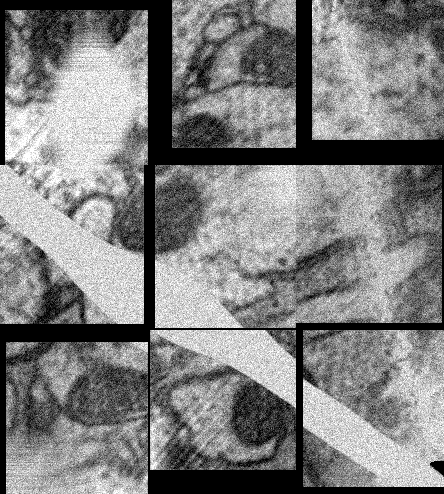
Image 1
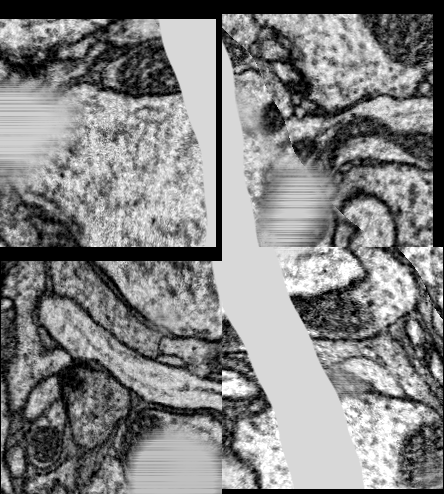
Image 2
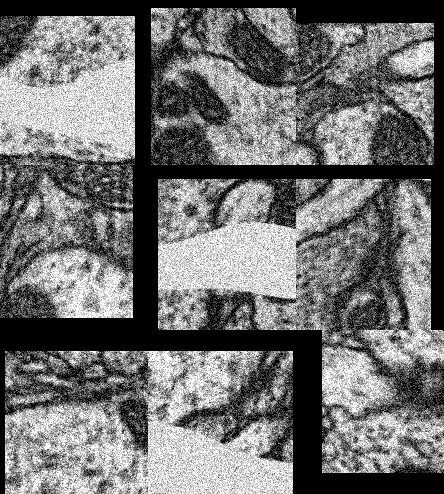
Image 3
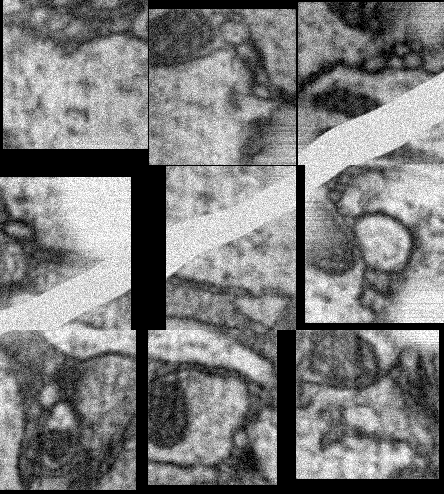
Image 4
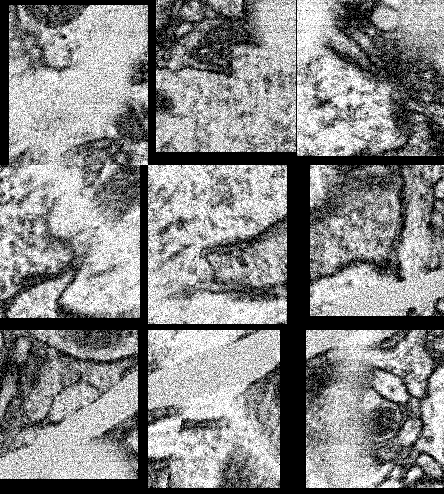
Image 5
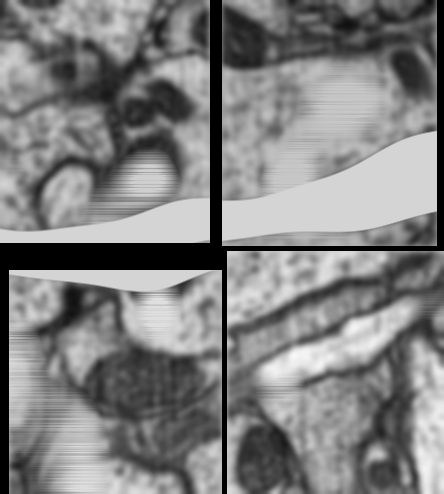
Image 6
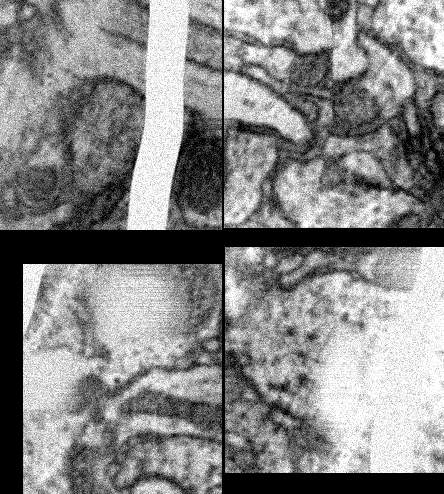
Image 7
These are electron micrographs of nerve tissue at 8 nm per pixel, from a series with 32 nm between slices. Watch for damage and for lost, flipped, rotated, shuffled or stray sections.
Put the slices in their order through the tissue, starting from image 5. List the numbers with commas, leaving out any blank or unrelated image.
5, 2, 7, 4, 1, 6, 3

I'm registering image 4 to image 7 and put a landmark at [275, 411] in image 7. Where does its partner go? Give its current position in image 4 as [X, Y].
[17, 222]

